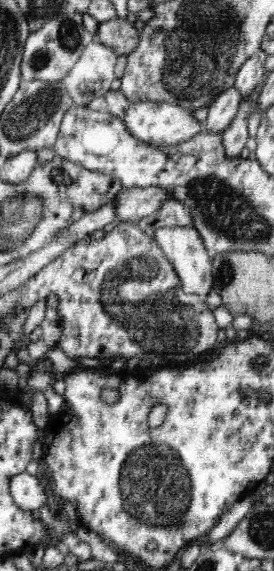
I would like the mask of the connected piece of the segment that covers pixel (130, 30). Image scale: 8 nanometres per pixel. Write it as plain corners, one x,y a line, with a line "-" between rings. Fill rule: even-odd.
116,17
100,23
95,40
113,49
118,56
129,56
140,43
140,31
126,19

